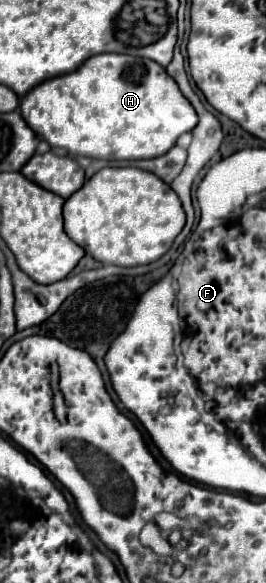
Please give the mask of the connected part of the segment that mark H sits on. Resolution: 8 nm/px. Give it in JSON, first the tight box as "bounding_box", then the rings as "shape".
{"bounding_box":[22,53,198,159],"shape":[[[102,53],[76,71],[48,79],[22,97],[24,121],[52,147],[98,159],[154,159],[168,153],[182,133],[196,127],[198,115],[166,69],[144,57]]]}

